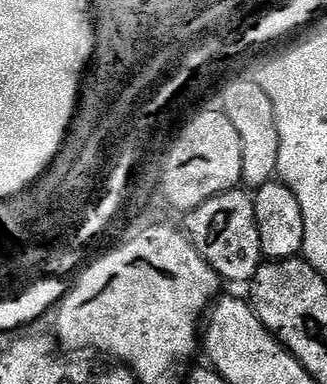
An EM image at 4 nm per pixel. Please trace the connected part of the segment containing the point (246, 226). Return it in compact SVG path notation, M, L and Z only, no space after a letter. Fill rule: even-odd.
M243 190L222 192L186 213L185 220L185 231L191 244L199 251L201 258L205 258L209 266L213 266L220 281L250 285L259 265L265 260L261 250L261 237L257 234L254 199Z

